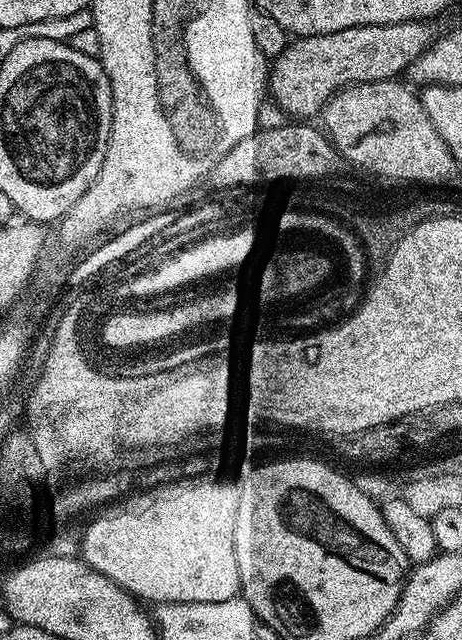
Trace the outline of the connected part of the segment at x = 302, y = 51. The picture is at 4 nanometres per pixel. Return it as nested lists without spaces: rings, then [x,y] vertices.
[[[409,20],[352,26],[348,30],[291,39],[269,69],[269,95],[274,95],[275,102],[290,115],[287,117],[317,117],[334,94],[349,84],[401,77],[427,46],[434,43],[434,26],[425,20]]]

